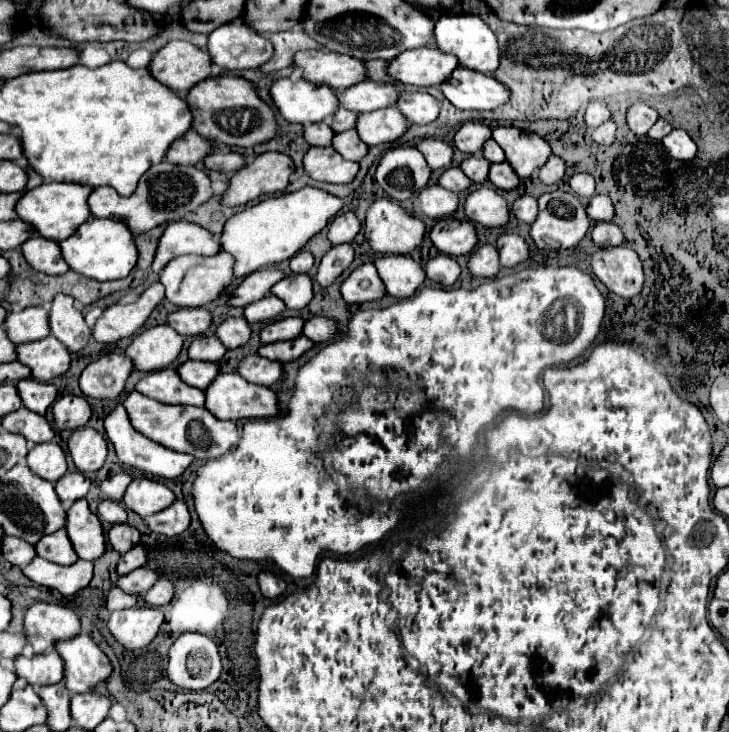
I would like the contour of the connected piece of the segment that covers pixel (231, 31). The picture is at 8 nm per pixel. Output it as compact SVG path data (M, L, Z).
M232 21L212 31L206 49L216 69L222 71L256 69L272 57L272 43L244 21Z

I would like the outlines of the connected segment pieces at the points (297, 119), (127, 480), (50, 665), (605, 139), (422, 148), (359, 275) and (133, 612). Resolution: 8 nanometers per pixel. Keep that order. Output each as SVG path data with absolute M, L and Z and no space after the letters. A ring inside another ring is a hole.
M276 79L270 95L282 117L294 123L328 121L334 117L340 105L332 87L314 85L304 79Z
M118 473L118 475L112 475L108 477L106 481L100 483L100 489L102 489L102 495L106 499L112 499L112 501L120 501L128 489L128 485L132 483L132 477L128 473Z
M52 649L46 651L44 655L34 655L34 657L24 657L20 655L16 661L16 675L24 677L30 685L54 685L64 679L64 663L62 657Z
M606 121L602 123L596 131L594 131L594 141L600 145L612 145L616 141L616 125L614 121Z
M422 139L416 143L416 149L424 155L430 169L448 169L454 159L454 149L442 139Z
M364 263L354 269L340 287L344 301L348 303L366 303L376 301L386 295L386 287L372 263Z
M132 607L114 611L108 621L110 633L128 649L144 649L158 633L164 621L162 609L156 607Z

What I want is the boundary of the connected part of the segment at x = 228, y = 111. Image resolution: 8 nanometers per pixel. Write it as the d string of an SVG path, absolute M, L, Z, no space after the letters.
M226 73L208 77L192 87L186 99L192 107L194 129L214 141L226 143L230 147L254 147L282 135L276 111L258 97L254 83L246 81L244 77Z

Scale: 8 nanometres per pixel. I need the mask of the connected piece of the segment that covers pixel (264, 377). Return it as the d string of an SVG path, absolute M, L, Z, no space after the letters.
M248 355L246 359L240 361L238 373L244 379L250 379L250 383L270 387L276 381L280 381L280 377L284 373L284 367L280 365L280 361L268 361L266 357L260 357L260 355Z

